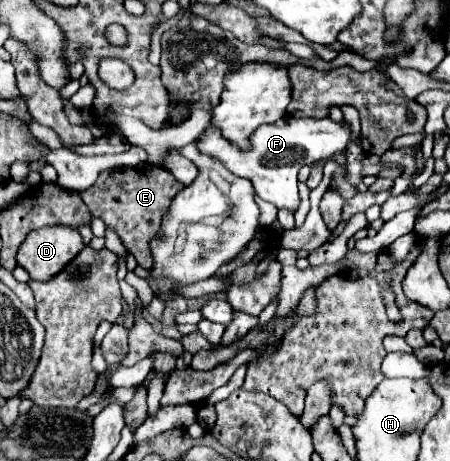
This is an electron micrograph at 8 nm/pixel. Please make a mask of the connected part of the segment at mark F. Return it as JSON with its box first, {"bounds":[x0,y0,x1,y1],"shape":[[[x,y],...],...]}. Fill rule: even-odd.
{"bounds":[196,116,350,210],"shape":[[[284,116],[274,124],[258,126],[250,136],[250,148],[242,150],[236,144],[224,140],[222,132],[212,124],[196,138],[198,152],[220,160],[232,174],[246,178],[254,184],[254,192],[276,208],[296,210],[300,204],[298,198],[298,170],[316,160],[328,160],[336,150],[344,150],[350,140],[350,126],[336,124],[332,118],[294,118]]]}

